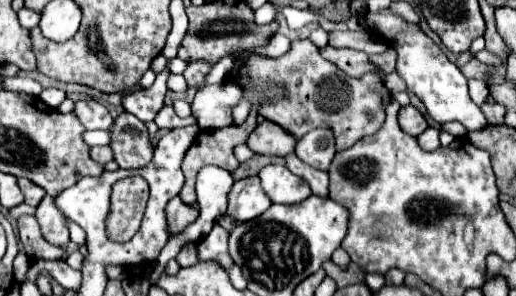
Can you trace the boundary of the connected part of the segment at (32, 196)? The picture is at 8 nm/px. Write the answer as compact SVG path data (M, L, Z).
M20 177L20 179L18 179L18 187L22 189L26 203L28 203L28 205L32 205L32 207L36 207L36 205L42 201L42 197L46 195L38 185L34 185L34 183L32 183L32 181L28 181L26 177Z

